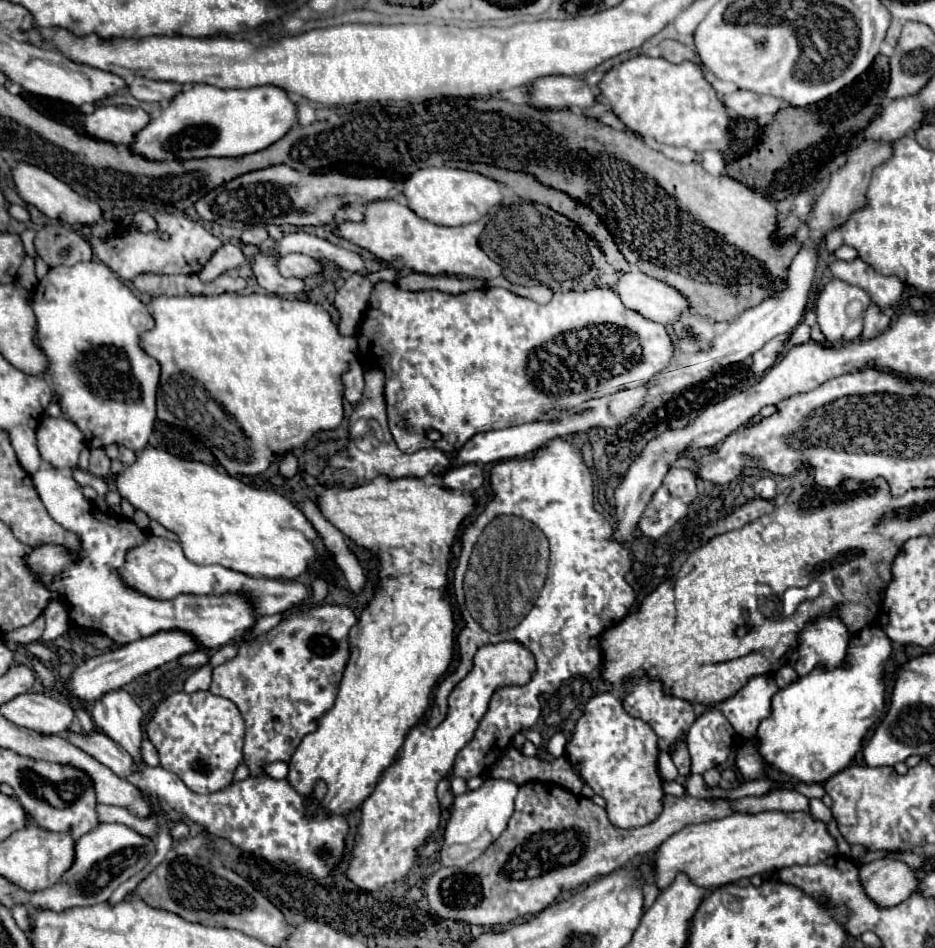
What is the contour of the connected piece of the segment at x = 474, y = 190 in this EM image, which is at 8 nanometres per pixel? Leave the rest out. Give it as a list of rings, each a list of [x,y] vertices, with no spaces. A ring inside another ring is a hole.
[[[447,166],[423,168],[411,174],[401,188],[407,206],[421,218],[439,226],[463,226],[477,222],[491,206],[497,206],[505,196],[505,186],[477,172]]]

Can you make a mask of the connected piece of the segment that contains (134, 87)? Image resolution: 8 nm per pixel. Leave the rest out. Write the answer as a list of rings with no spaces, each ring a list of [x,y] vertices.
[[[133,78],[127,82],[127,92],[143,102],[171,100],[181,86],[175,82],[151,82],[151,78]]]

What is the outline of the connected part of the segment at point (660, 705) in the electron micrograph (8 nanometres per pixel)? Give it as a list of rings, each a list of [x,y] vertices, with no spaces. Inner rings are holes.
[[[639,678],[635,682],[633,690],[627,692],[627,698],[623,700],[623,706],[631,716],[641,718],[643,722],[647,722],[655,730],[661,750],[673,748],[677,738],[681,734],[685,734],[689,730],[689,726],[695,722],[693,706],[687,700],[681,700],[681,698],[675,698],[675,696],[665,696],[663,690],[661,690],[661,684],[659,682],[649,682],[649,678]]]

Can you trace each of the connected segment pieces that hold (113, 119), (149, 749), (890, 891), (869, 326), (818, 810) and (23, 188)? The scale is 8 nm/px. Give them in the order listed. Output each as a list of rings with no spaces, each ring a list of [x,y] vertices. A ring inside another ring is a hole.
[[[97,106],[93,114],[85,116],[83,128],[91,138],[111,144],[131,144],[133,136],[149,122],[141,108],[133,106]]]
[[[149,738],[143,740],[143,760],[147,766],[159,766],[159,752]]]
[[[893,860],[861,864],[859,878],[867,898],[871,898],[871,902],[877,906],[897,906],[899,902],[907,900],[919,884],[913,868]]]
[[[871,304],[865,312],[865,326],[863,326],[863,338],[875,338],[883,330],[887,330],[891,322],[891,316],[885,310],[879,310],[879,306]]]
[[[813,798],[813,800],[809,800],[809,804],[811,804],[811,814],[813,814],[815,820],[825,822],[825,824],[831,820],[831,810],[829,810],[821,800]]]
[[[15,162],[11,166],[11,178],[13,178],[13,184],[17,188],[17,194],[27,202],[27,204],[33,204],[35,208],[39,208],[47,218],[57,218],[57,220],[63,220],[67,224],[93,224],[101,218],[101,208],[75,194],[65,182],[59,182],[59,178],[55,178],[53,174],[47,174],[47,170],[43,168],[37,168],[37,166],[31,166],[27,162]]]

